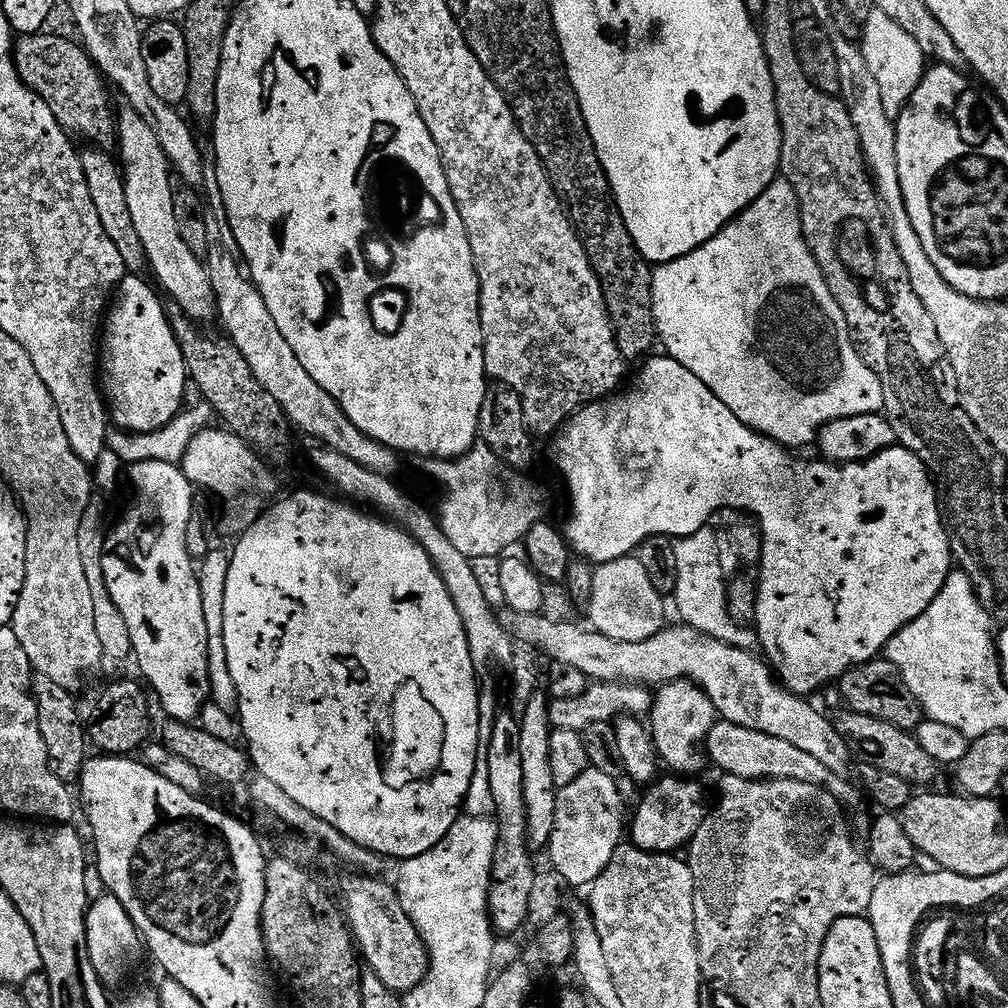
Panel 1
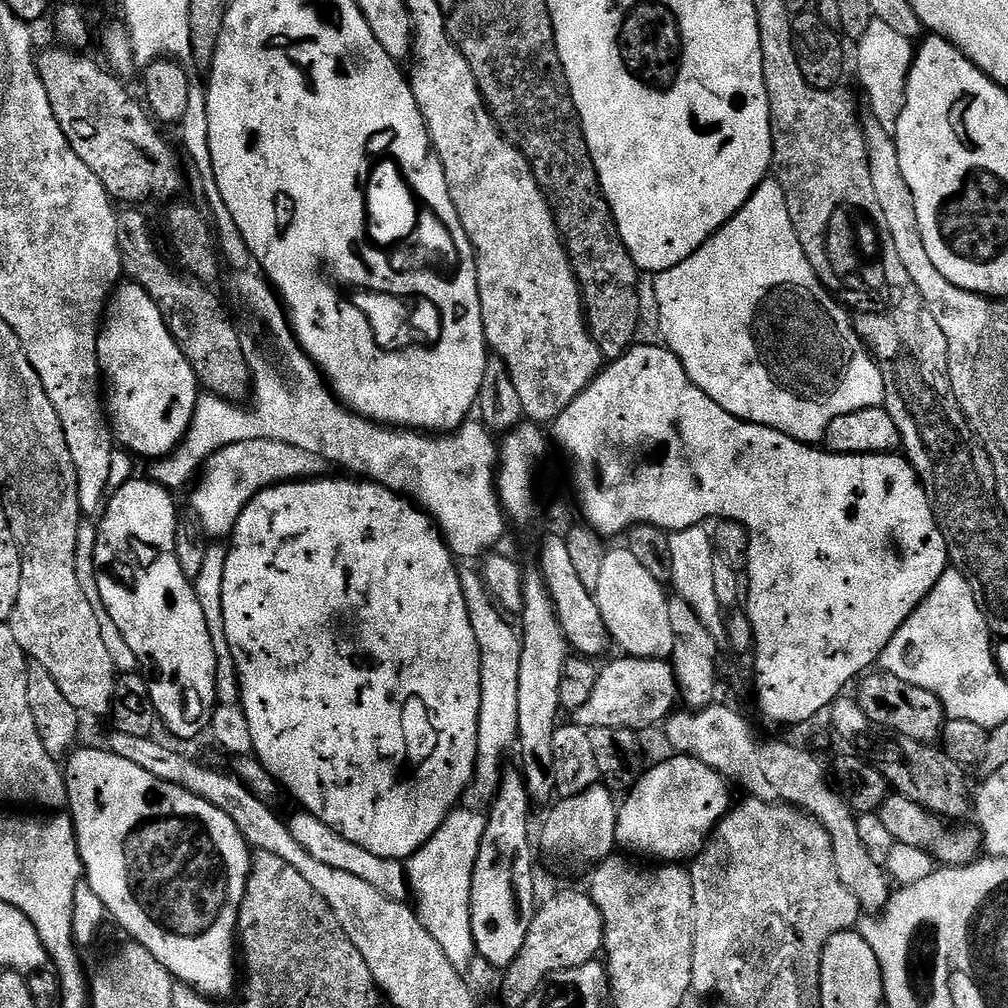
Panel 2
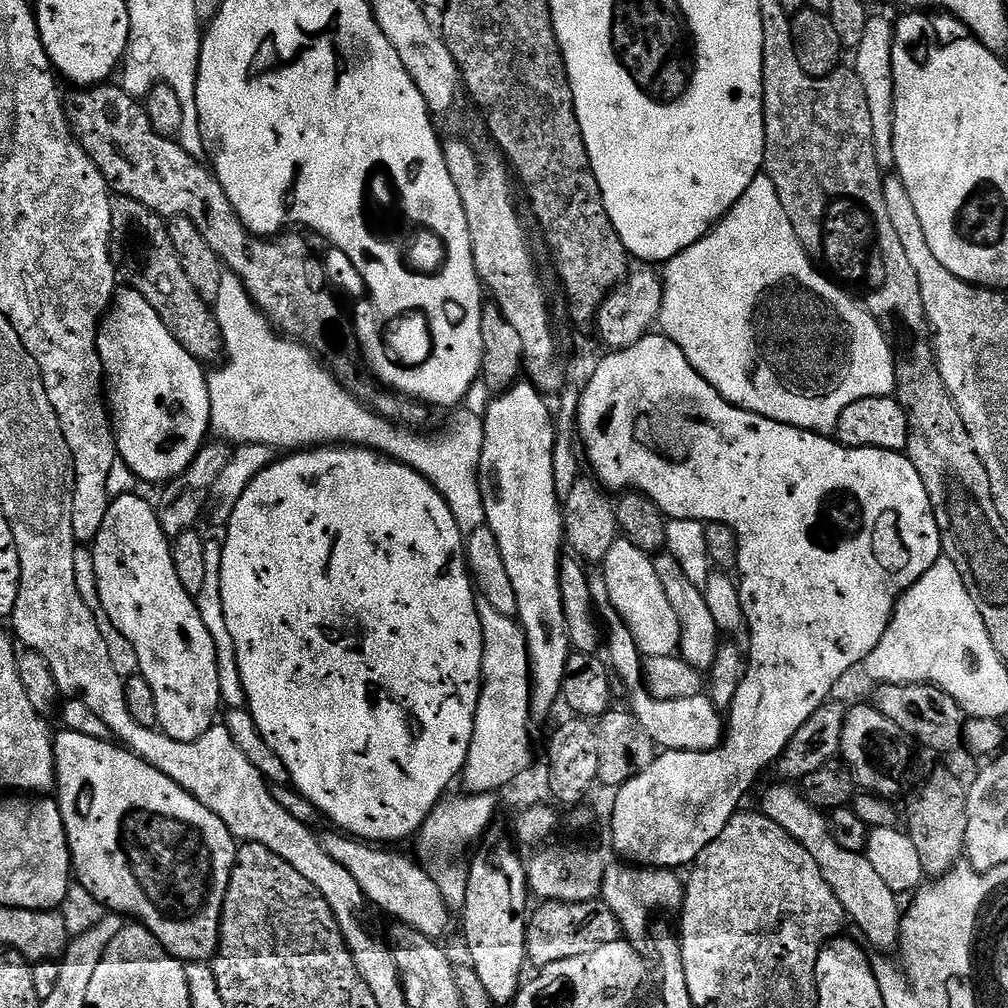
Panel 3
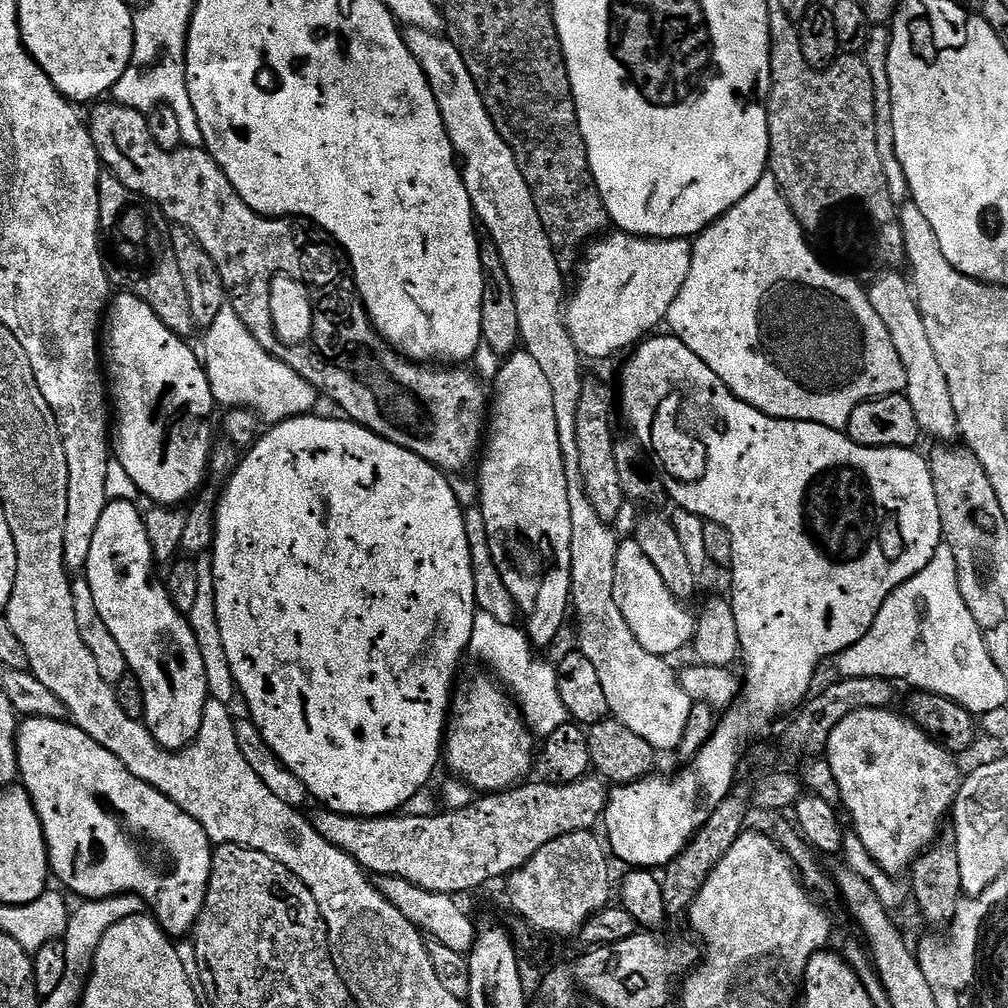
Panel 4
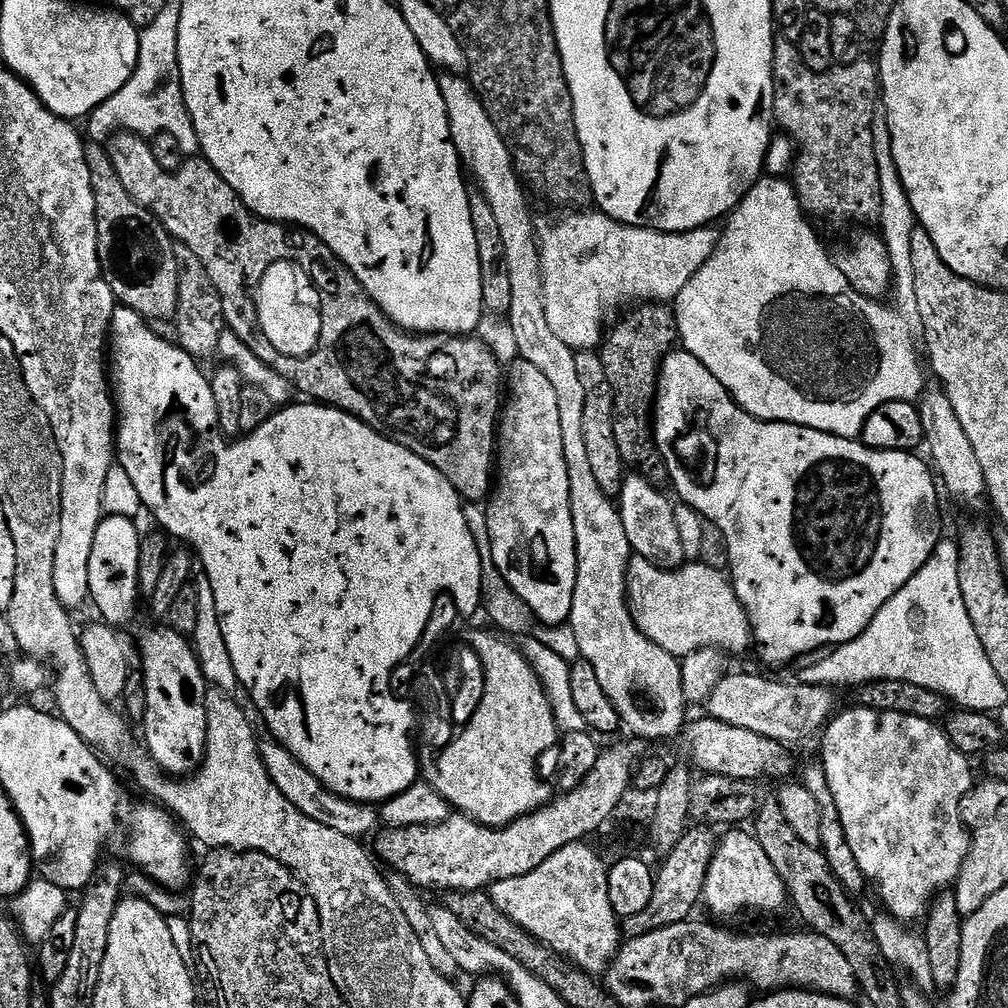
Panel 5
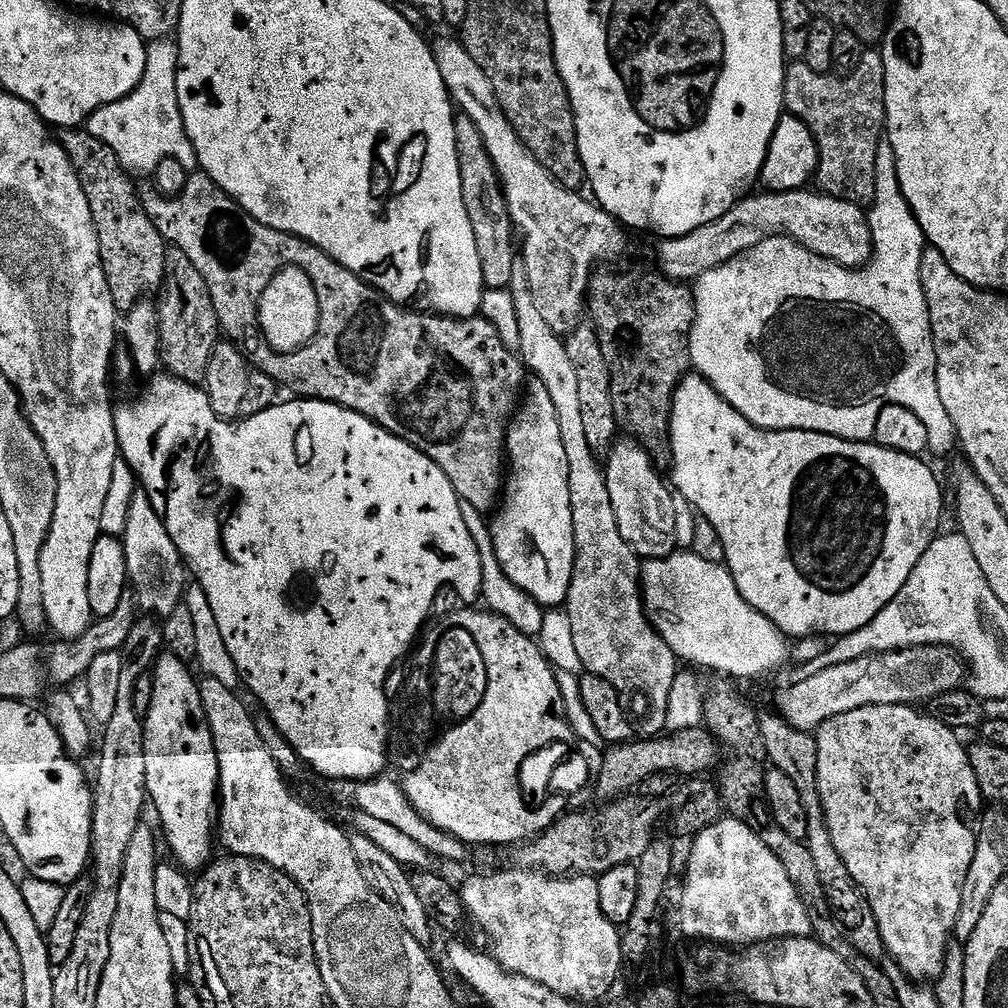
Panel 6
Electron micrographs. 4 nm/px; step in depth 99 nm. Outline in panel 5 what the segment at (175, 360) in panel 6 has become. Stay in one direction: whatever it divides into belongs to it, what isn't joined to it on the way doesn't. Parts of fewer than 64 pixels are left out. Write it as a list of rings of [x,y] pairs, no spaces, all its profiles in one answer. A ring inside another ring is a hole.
[[[174,243],[174,258],[178,258],[178,310],[174,317],[174,325],[176,324],[174,340],[198,362],[204,362],[207,356],[217,355],[218,342],[226,330],[222,298],[210,274],[206,274],[206,266],[198,262],[198,257],[194,254],[194,250],[190,250],[190,246]]]

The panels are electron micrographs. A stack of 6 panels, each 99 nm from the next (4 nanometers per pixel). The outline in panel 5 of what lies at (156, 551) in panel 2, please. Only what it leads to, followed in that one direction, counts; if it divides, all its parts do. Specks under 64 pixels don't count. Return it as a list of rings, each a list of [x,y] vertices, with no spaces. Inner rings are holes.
[[[105,515],[98,526],[98,534],[94,534],[94,550],[90,550],[90,590],[88,591],[91,603],[96,603],[100,611],[99,619],[105,624],[121,626],[136,612],[136,599],[142,596],[140,591],[140,542],[142,532],[126,517]],[[156,626],[140,640],[140,664],[144,667],[144,741],[161,772],[184,778],[195,773],[206,750],[206,694],[210,685],[204,679],[196,650],[189,637],[167,626]]]

